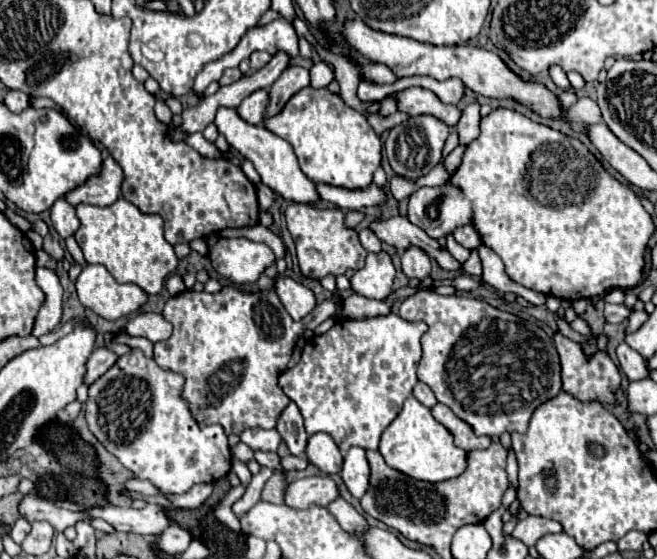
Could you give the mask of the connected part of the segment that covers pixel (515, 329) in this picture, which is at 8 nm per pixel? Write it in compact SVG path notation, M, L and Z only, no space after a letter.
M420 291L404 299L400 305L400 317L404 321L426 321L428 331L422 335L424 353L418 363L418 379L434 391L440 403L448 405L454 415L466 421L478 435L498 437L512 431L526 433L534 409L562 391L560 361L554 341L536 321L524 321L482 299L460 295L444 297L434 291Z

